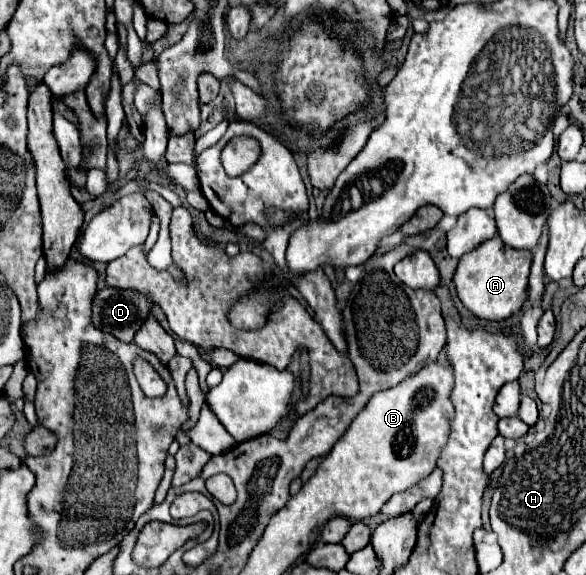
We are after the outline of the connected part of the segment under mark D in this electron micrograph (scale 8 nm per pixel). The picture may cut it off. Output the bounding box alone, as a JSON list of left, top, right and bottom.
[91,288,151,342]

